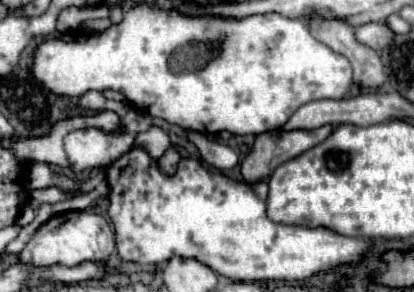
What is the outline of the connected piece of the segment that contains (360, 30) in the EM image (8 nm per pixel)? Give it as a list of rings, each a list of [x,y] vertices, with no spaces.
[[[371,22],[371,24],[357,26],[355,28],[355,38],[357,38],[357,42],[363,42],[365,46],[371,46],[373,50],[381,50],[391,42],[393,32],[385,24]]]

